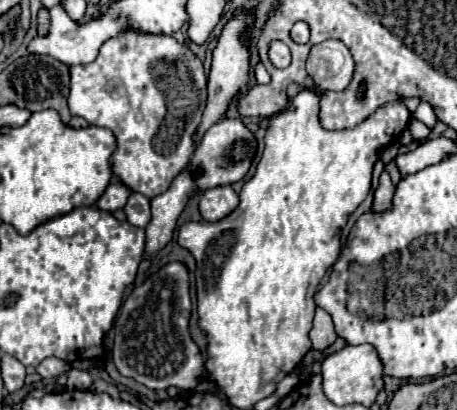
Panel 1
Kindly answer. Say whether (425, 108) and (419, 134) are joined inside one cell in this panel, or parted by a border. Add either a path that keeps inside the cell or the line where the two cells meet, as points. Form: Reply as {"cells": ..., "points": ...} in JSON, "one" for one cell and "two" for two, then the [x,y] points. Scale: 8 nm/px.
{"cells":"two","points":[[412,117],[415,117],[415,119],[422,121],[425,125],[427,125],[427,127],[429,127],[429,129],[432,129]]}

